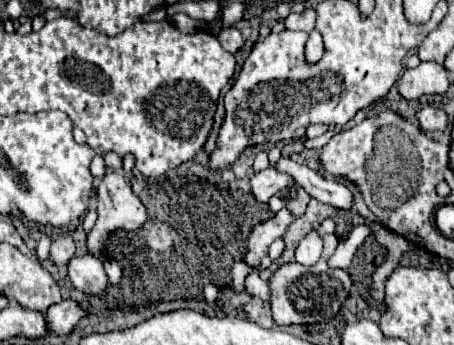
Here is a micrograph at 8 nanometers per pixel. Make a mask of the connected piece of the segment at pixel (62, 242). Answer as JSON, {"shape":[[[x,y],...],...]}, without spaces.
{"shape":[[[60,235],[58,239],[54,239],[52,249],[50,249],[50,259],[56,267],[64,267],[72,257],[74,257],[76,245],[72,241],[70,235]]]}

